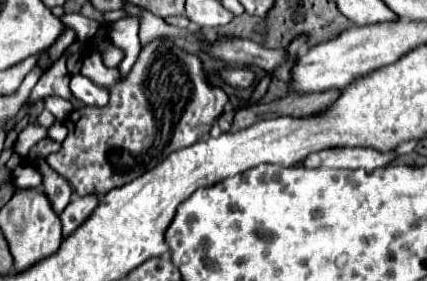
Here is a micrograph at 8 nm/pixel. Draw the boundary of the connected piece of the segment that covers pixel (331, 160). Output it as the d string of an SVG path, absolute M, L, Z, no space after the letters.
M334 147L324 149L318 153L310 153L302 163L308 169L316 167L328 167L328 169L376 169L388 165L396 153L378 153L374 149L366 147Z

